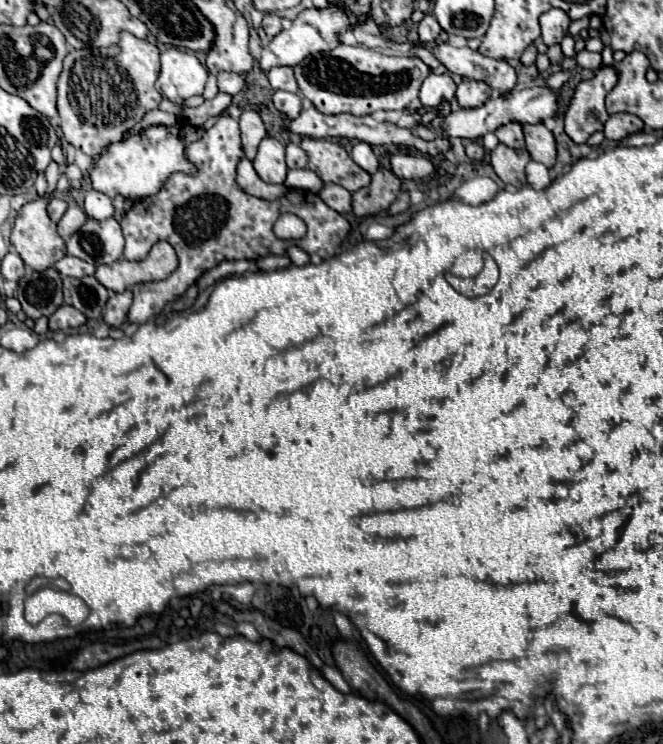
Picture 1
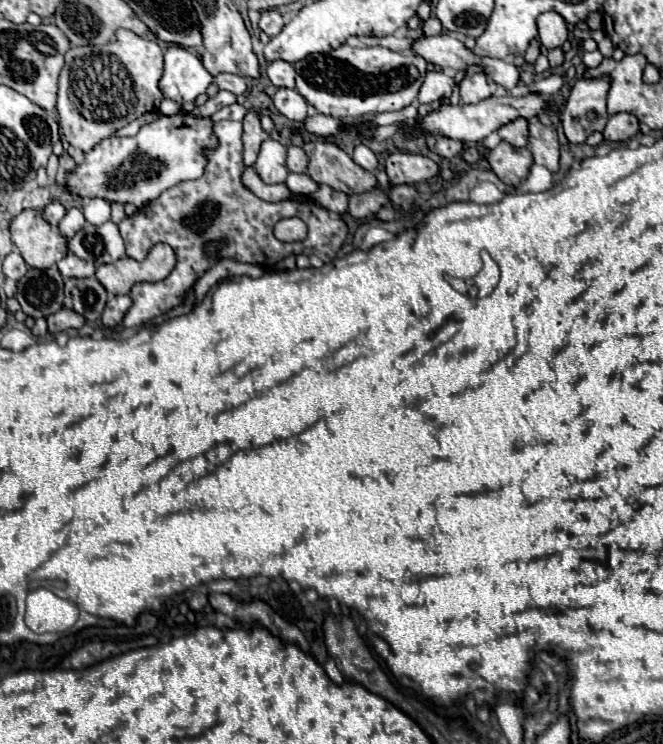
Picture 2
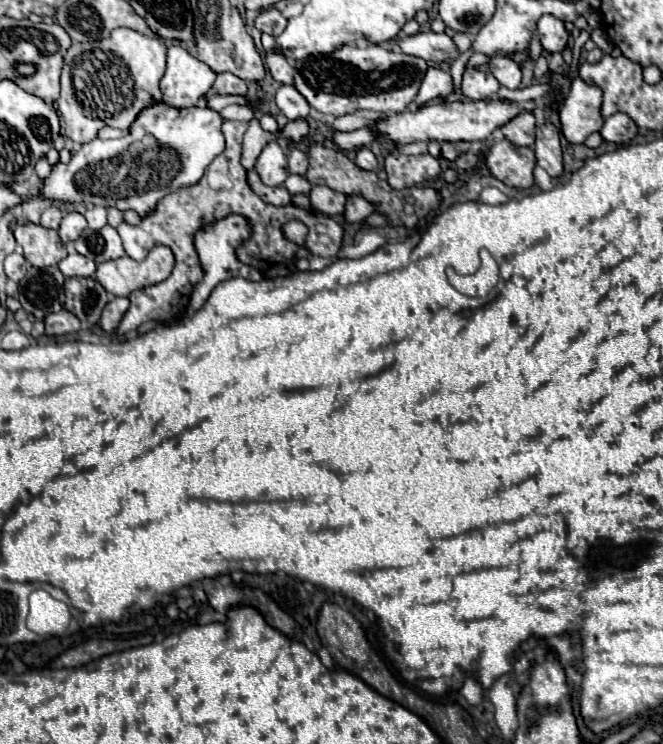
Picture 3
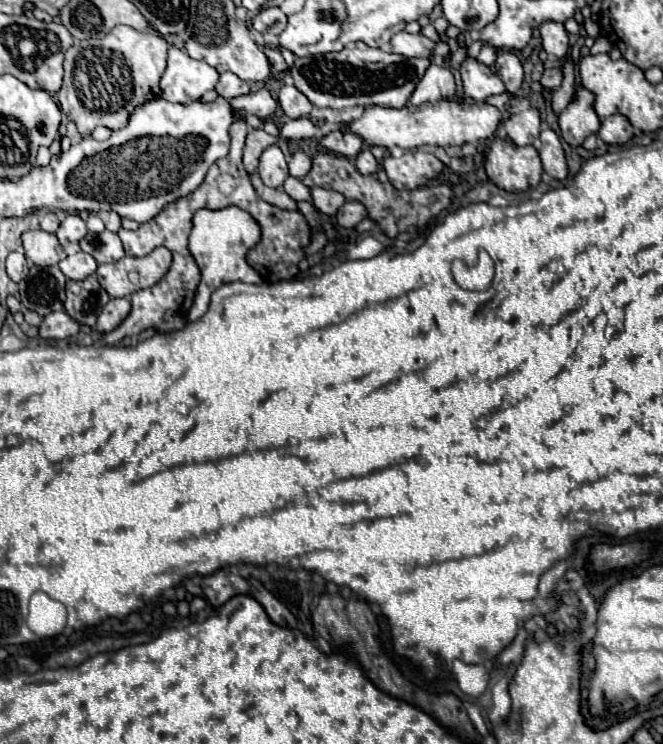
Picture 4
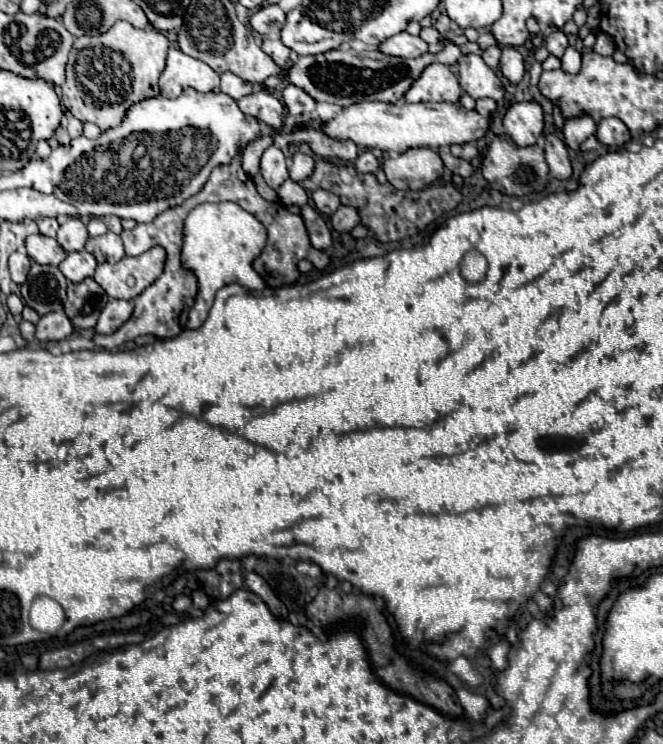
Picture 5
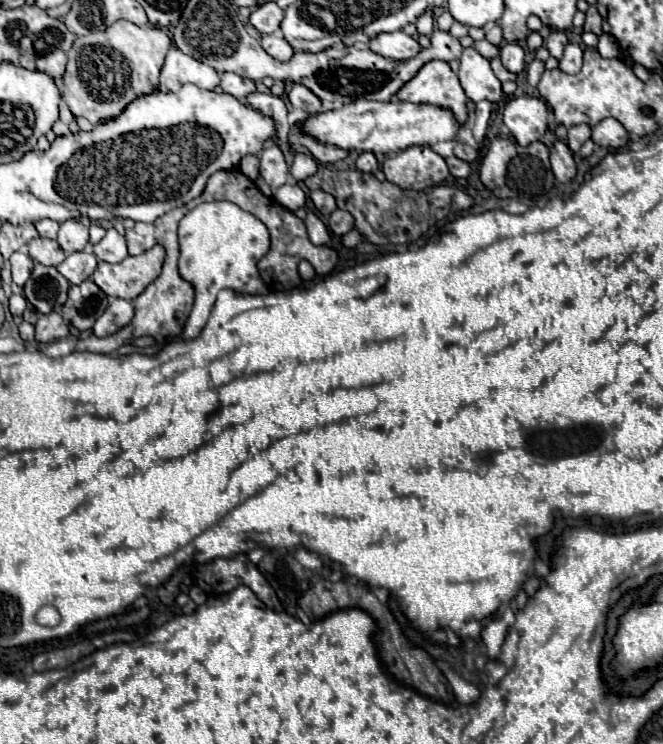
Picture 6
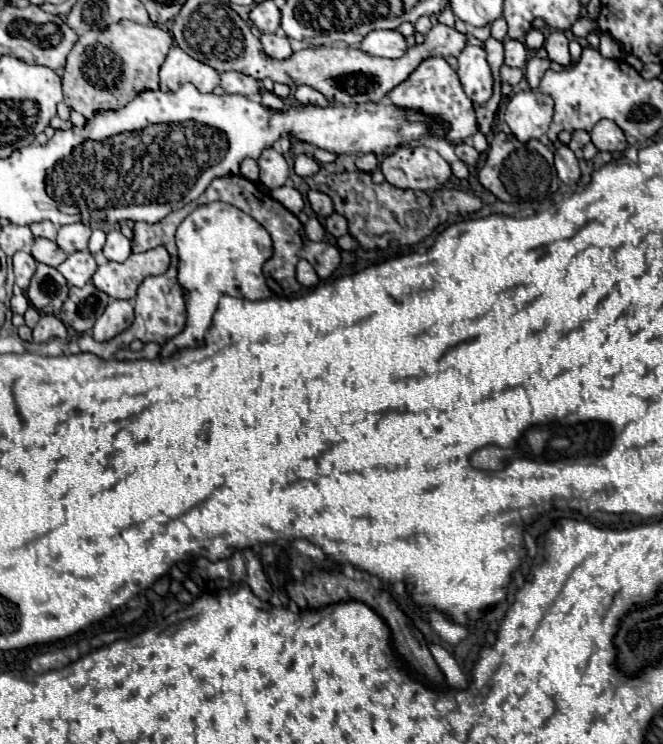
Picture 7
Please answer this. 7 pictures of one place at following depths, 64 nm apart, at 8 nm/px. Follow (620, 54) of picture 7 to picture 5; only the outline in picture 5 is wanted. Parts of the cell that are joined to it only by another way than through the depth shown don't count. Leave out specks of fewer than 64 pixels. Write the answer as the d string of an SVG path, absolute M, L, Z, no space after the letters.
M600 32L600 34L596 36L596 44L592 46L592 50L598 52L598 54L602 54L602 56L612 56L614 50L616 50L616 46L612 44L612 38L610 38L608 34Z

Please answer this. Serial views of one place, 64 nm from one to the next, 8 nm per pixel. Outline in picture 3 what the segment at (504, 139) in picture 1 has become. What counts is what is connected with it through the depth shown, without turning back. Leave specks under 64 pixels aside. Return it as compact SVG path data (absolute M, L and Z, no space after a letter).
M524 112L512 118L508 124L502 126L502 134L516 146L532 146L534 144L534 116Z

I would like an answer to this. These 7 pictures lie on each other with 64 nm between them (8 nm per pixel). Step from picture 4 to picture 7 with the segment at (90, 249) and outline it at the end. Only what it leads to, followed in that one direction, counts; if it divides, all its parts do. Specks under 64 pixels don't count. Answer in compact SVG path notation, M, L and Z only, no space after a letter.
M110 230L108 232L108 238L106 238L106 244L102 248L102 254L104 254L106 260L124 262L132 254L130 240L126 236L122 236L120 230Z

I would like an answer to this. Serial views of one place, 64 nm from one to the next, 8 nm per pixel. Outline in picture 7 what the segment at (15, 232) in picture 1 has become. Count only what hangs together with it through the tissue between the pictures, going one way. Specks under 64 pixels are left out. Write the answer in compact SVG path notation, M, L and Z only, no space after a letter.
M36 238L32 244L32 256L36 262L48 264L48 266L60 266L66 260L66 254L62 252L62 248L46 238Z

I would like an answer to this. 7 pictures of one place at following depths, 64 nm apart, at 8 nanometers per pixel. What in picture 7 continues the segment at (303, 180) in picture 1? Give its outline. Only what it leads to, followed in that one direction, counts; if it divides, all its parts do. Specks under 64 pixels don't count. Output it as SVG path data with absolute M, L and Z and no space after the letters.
M280 186L280 188L272 190L272 198L278 200L280 204L284 204L292 214L298 214L304 206L304 198L294 186Z

